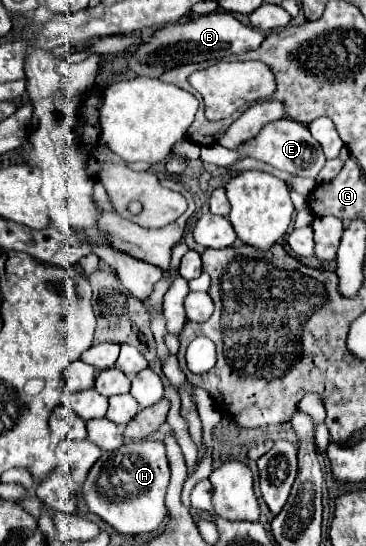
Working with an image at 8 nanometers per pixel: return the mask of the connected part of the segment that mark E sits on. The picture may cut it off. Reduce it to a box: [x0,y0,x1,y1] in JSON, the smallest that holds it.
[201,119,325,179]

